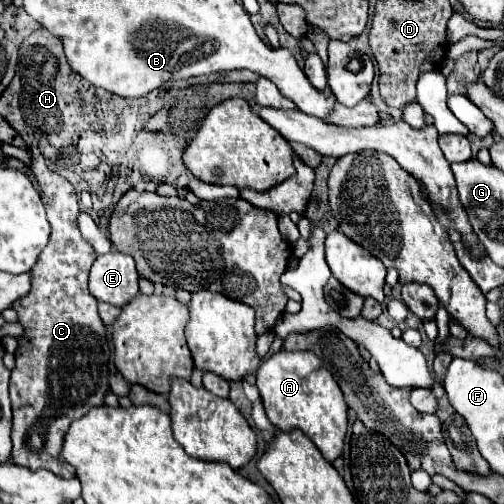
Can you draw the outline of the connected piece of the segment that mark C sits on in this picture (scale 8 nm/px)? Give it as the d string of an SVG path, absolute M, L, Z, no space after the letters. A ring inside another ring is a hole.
M33 149L33 173L41 185L41 201L47 209L47 219L51 223L51 237L43 253L39 255L33 267L33 287L29 295L21 297L13 309L19 313L19 323L25 327L25 335L19 337L19 347L15 351L17 365L11 371L11 405L13 405L13 461L27 469L49 469L59 477L75 477L75 469L67 463L61 463L59 451L63 445L63 435L71 421L83 417L93 405L103 405L103 395L109 389L109 357L111 345L105 331L105 325L97 313L97 299L89 293L89 269L97 257L91 245L81 239L77 227L79 203L73 185L49 171L45 167L43 155Z

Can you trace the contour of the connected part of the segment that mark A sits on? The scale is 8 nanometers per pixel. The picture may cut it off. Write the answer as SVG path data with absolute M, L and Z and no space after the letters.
M287 351L265 359L257 369L257 387L265 405L269 421L281 429L301 429L321 451L327 461L335 461L343 451L343 439L347 433L347 405L343 393L319 357L309 351Z

